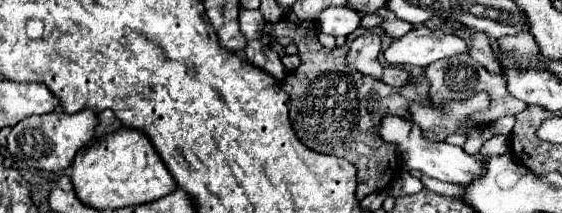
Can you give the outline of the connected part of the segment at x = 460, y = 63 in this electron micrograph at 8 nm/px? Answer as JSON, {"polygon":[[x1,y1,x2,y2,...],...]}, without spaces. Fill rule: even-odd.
{"polygon":[[465,52,465,54,459,54,459,56,453,56,453,58,437,60,437,62,429,64,429,66,423,70,423,74,425,74,425,78,427,78,429,84,431,84,431,88,429,88,429,98,431,98,435,104,439,104,439,102,443,102,443,100,449,100,449,98,453,98,453,100,469,98,469,96,473,96,475,92,481,92,481,90,489,92,489,94,491,94,491,108,489,108,485,114,479,116,479,124,481,124,481,126,483,126,483,124,491,124,491,122,495,122,495,120,501,118,501,116,509,116,509,114,515,116,515,114,523,112,523,110,527,108,525,102,521,102,521,100,517,100,517,98,513,98,513,96,509,94,507,82,505,82,503,76,489,74,489,72,487,72,477,60,473,60,467,52]]}

